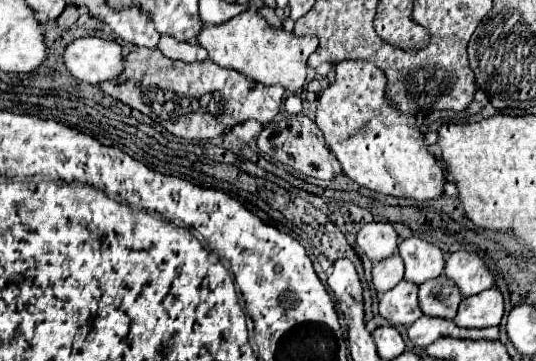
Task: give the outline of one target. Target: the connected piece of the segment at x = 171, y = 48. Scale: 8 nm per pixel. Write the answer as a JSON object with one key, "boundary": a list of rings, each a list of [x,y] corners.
{"boundary":[[[162,36],[158,42],[158,48],[164,56],[172,58],[172,60],[184,60],[184,62],[196,62],[196,60],[204,60],[208,58],[206,50],[196,44],[196,42],[180,42],[174,40],[172,36]]]}

